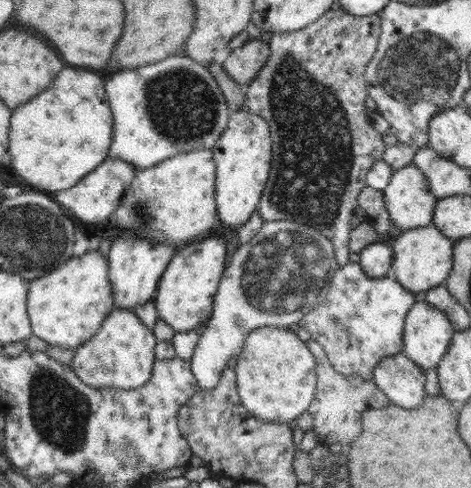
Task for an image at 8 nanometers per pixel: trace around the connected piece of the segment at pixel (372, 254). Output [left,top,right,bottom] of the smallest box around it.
[359,239,393,278]

